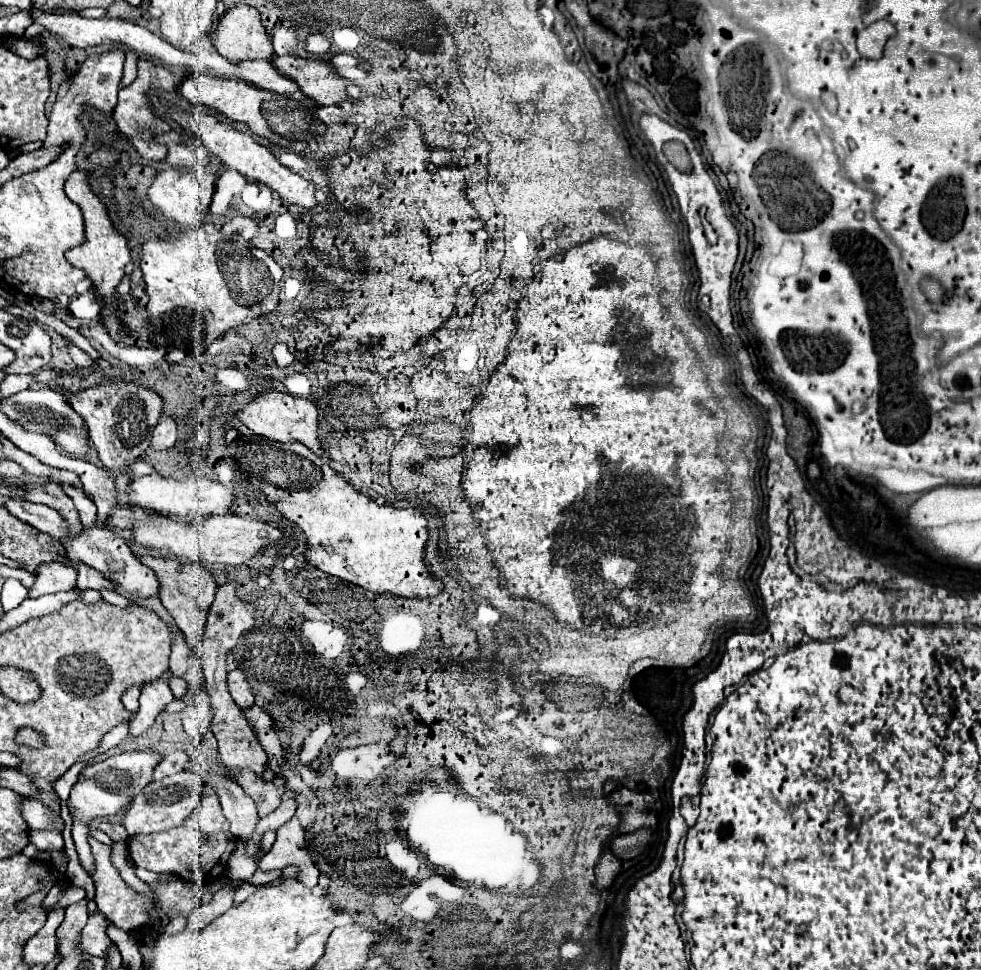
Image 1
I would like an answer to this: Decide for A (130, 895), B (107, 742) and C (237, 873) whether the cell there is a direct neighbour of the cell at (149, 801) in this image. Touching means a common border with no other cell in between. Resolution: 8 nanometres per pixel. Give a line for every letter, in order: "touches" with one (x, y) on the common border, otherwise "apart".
A: apart
B: apart
C: apart

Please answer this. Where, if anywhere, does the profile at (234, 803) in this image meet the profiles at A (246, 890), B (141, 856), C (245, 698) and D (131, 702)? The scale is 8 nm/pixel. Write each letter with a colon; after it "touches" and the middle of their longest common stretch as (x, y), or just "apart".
A: apart
B: touches (224, 815)
C: apart
D: apart

